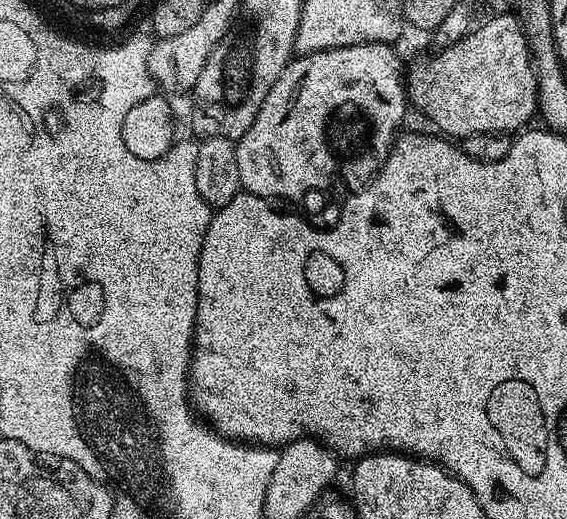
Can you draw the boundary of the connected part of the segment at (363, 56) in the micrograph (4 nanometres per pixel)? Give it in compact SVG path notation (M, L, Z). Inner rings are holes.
M363 43L328 51L314 51L311 55L299 55L292 58L287 68L281 73L281 77L277 77L277 81L273 81L273 89L269 89L269 97L265 97L253 125L249 125L247 132L235 143L242 190L268 201L276 201L275 199L299 199L302 195L306 196L311 193L311 183L324 183L327 178L336 173L351 179L351 183L357 181L361 181L364 185L370 183L375 178L375 173L383 167L383 163L387 160L387 155L400 134L399 126L402 125L407 111L409 112L409 100L405 86L405 63L399 60L395 49L394 46L386 43Z

